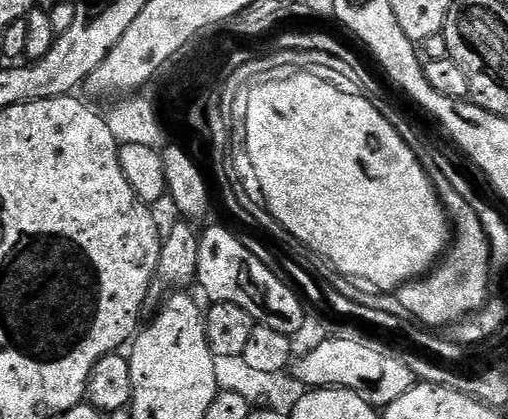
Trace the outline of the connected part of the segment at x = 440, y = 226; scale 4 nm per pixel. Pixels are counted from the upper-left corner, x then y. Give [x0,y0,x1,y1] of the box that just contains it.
[245,72,451,292]

